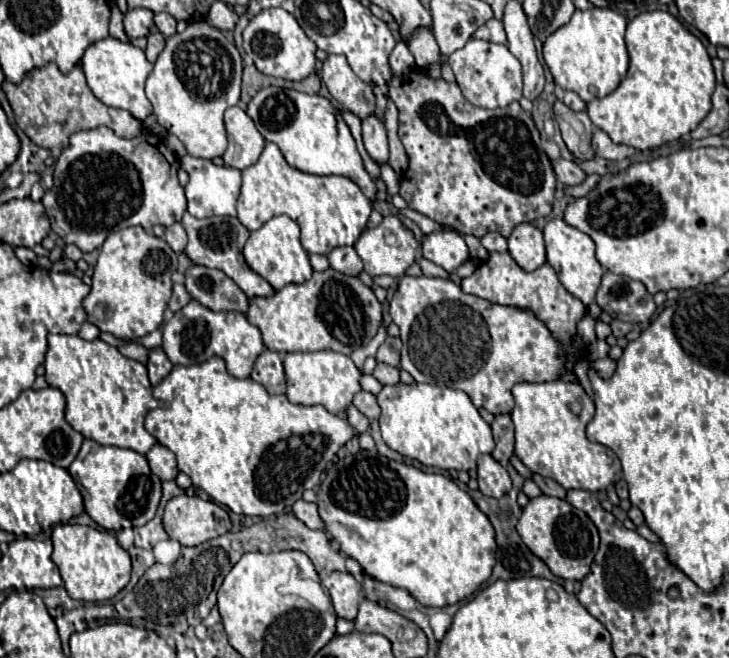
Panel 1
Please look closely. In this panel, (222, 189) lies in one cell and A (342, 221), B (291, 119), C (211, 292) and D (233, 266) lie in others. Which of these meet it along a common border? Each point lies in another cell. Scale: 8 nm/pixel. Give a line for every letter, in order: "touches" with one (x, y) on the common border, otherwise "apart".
A: touches (239, 192)
B: apart
C: apart
D: touches (209, 216)

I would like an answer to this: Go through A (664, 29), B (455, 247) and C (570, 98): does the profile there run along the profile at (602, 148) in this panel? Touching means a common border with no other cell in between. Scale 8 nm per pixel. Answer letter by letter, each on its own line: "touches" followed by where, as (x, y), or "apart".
A: touches (616, 142)
B: apart
C: apart

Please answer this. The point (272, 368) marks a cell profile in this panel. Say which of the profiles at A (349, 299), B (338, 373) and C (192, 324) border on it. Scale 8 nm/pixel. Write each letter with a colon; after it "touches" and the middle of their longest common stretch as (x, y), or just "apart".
A: touches (273, 350)
B: touches (284, 373)
C: touches (255, 361)

